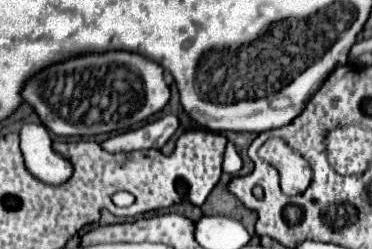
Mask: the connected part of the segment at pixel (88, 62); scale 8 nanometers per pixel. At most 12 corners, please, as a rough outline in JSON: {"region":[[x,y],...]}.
{"region":[[92,53],[22,97],[54,135],[98,135],[170,99],[158,63]]}

